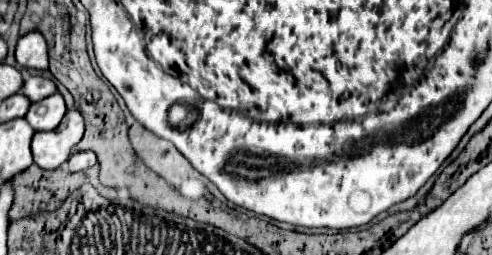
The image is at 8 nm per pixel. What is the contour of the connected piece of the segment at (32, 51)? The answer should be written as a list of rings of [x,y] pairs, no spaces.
[[[32,30],[24,36],[20,36],[16,44],[16,62],[20,66],[44,70],[48,68],[48,48],[46,40],[38,30]]]

